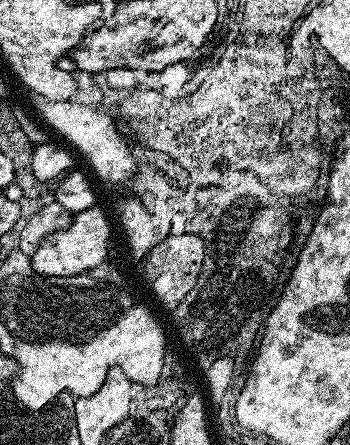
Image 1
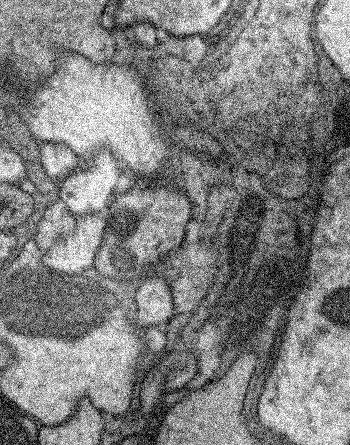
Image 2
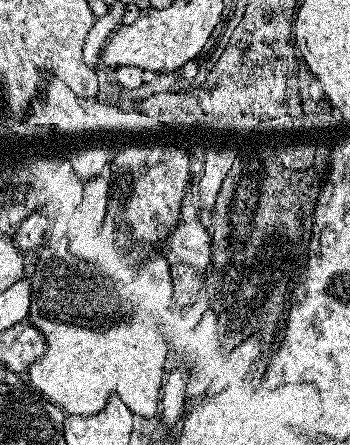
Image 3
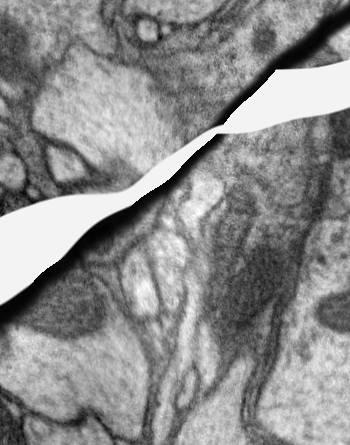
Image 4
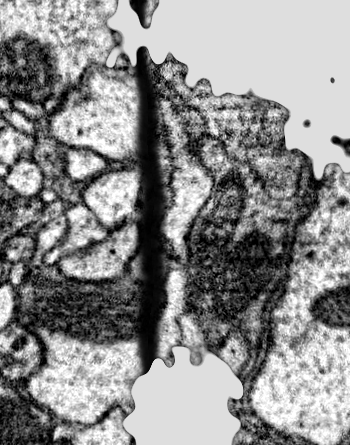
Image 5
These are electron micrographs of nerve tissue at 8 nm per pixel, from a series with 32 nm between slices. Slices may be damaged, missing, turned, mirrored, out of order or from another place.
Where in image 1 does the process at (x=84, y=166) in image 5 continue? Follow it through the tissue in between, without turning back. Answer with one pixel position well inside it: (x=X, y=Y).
(x=53, y=159)

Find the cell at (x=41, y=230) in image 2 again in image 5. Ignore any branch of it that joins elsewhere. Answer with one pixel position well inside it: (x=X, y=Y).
(x=85, y=232)

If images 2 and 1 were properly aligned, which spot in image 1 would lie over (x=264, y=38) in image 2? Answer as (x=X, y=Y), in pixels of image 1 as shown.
(x=246, y=57)

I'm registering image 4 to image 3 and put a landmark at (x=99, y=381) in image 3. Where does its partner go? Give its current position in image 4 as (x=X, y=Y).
(x=66, y=388)

